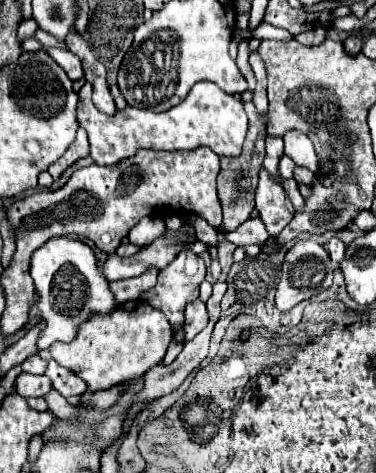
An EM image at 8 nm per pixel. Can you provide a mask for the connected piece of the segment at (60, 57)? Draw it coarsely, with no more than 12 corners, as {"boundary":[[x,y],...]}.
{"boundary":[[51,48],[49,56],[75,82],[83,78],[81,60],[67,48]]}

